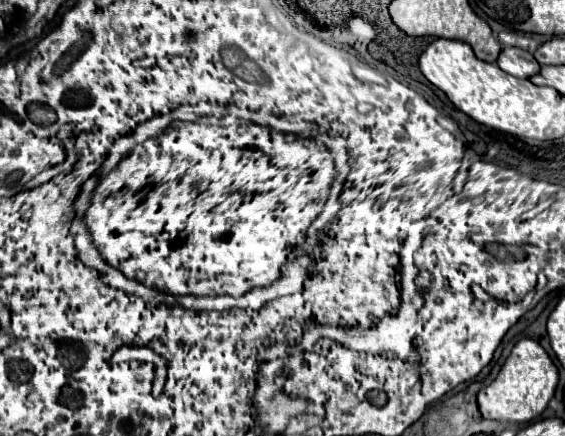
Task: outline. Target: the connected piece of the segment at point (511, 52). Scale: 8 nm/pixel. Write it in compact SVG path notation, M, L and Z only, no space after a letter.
M503 48L497 64L501 70L505 70L507 74L517 76L517 78L529 78L533 74L539 74L539 70L541 70L541 66L533 58L533 54L527 50L521 50L521 48Z

